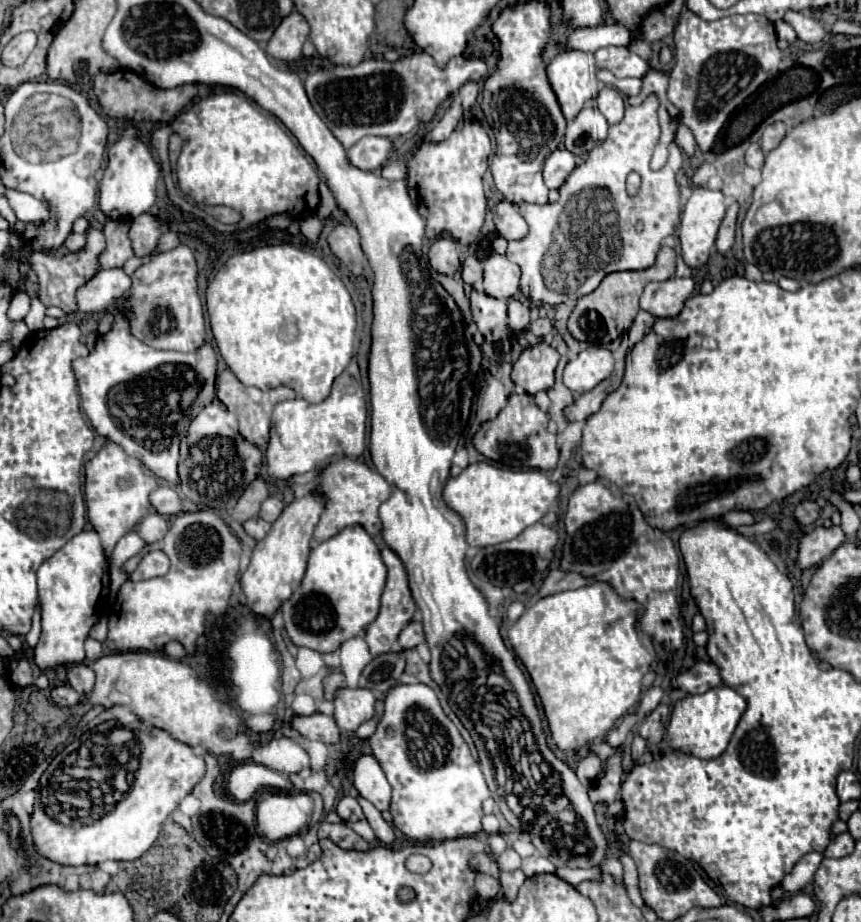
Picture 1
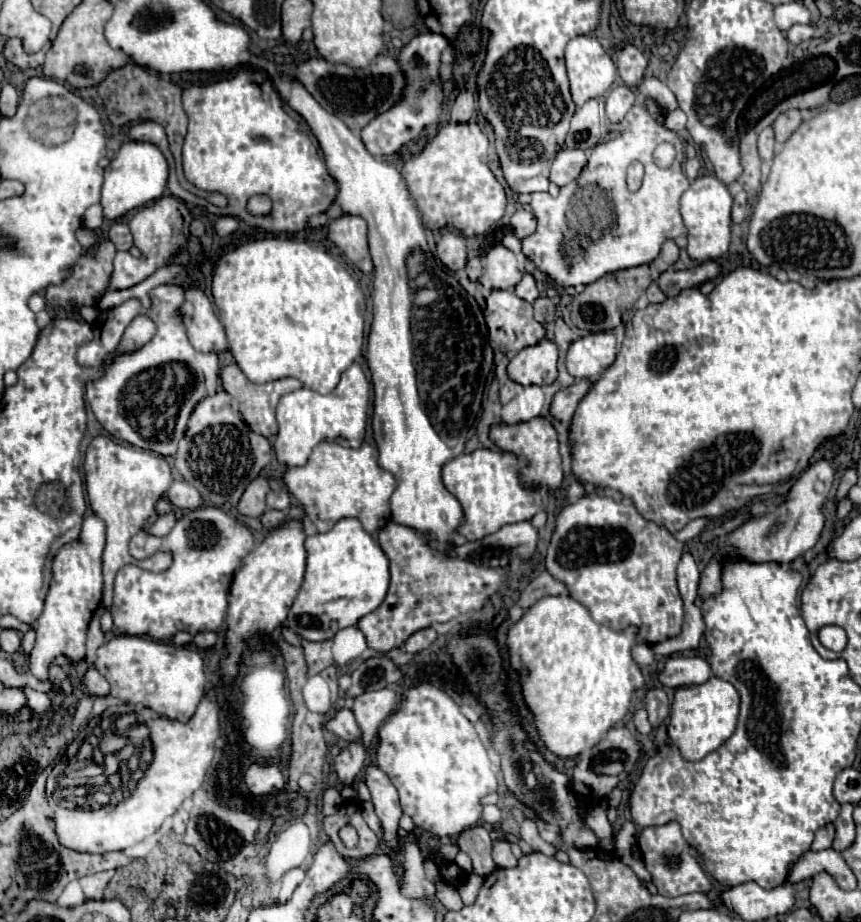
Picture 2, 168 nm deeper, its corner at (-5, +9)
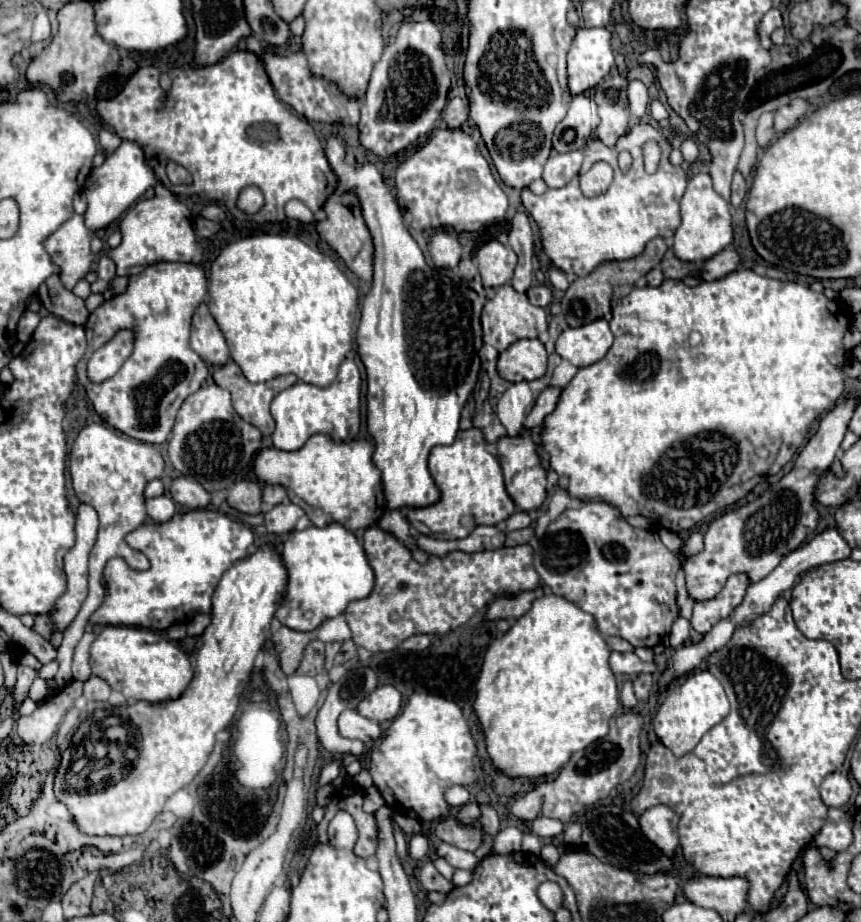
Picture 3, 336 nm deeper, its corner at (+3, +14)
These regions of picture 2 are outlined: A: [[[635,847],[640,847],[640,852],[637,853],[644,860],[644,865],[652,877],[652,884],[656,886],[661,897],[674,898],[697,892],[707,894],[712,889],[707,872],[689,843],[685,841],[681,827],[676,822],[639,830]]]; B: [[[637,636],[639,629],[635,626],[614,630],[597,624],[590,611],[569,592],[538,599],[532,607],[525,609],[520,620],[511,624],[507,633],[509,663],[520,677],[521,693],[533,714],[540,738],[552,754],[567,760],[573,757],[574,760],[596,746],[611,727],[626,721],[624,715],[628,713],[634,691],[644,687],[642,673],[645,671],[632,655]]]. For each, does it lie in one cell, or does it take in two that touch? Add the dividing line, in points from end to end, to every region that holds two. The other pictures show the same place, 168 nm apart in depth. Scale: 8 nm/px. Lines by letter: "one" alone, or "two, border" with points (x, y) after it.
A: one
B: one

